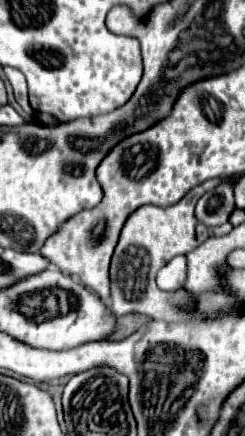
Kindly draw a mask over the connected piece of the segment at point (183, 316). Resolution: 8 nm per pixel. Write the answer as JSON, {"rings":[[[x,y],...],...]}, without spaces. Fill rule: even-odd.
{"rings":[[[210,179],[193,188],[180,203],[172,207],[156,207],[156,205],[143,205],[132,213],[120,235],[120,243],[114,251],[112,265],[110,265],[110,281],[112,281],[112,297],[110,297],[110,311],[112,315],[120,317],[126,313],[142,313],[160,321],[192,321],[196,319],[190,295],[184,291],[164,293],[156,287],[156,273],[164,267],[172,257],[186,255],[196,249],[204,239],[211,236],[228,234],[229,222],[218,227],[202,227],[194,215],[194,205],[206,192],[212,191],[220,181]]]}

